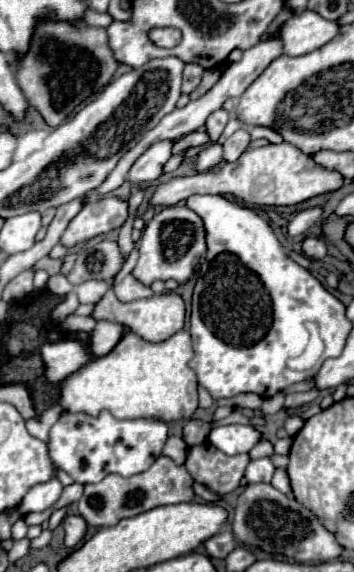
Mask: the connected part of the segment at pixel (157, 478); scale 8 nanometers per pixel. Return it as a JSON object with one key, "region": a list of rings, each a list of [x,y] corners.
{"region":[[[160,454],[154,460],[154,464],[142,474],[134,474],[130,478],[122,478],[120,474],[108,474],[98,484],[86,484],[84,494],[78,500],[78,512],[88,524],[92,524],[96,528],[114,526],[122,518],[138,516],[156,506],[192,502],[194,500],[192,484],[194,484],[194,478],[188,474],[184,464],[176,464],[172,458]]]}

